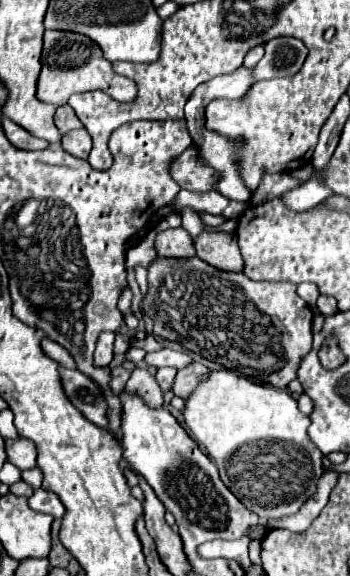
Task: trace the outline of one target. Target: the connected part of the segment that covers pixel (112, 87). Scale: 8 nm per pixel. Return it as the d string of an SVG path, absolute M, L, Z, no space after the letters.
M45 30L41 66L43 68L37 82L37 98L41 102L63 106L67 104L71 94L89 92L89 90L103 90L119 102L131 102L135 98L135 82L115 74L111 68L111 62L103 58L99 46L83 34Z

